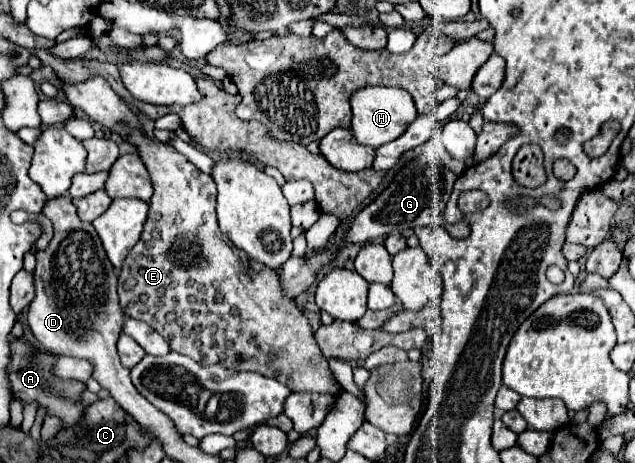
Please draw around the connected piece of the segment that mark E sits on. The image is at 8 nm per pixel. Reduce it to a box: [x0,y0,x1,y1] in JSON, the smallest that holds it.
[118,131,342,397]

